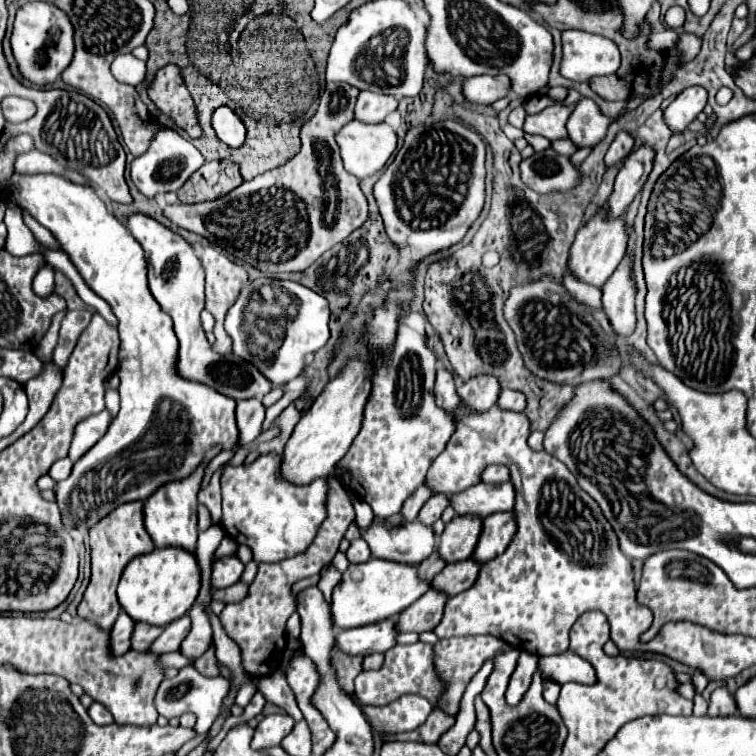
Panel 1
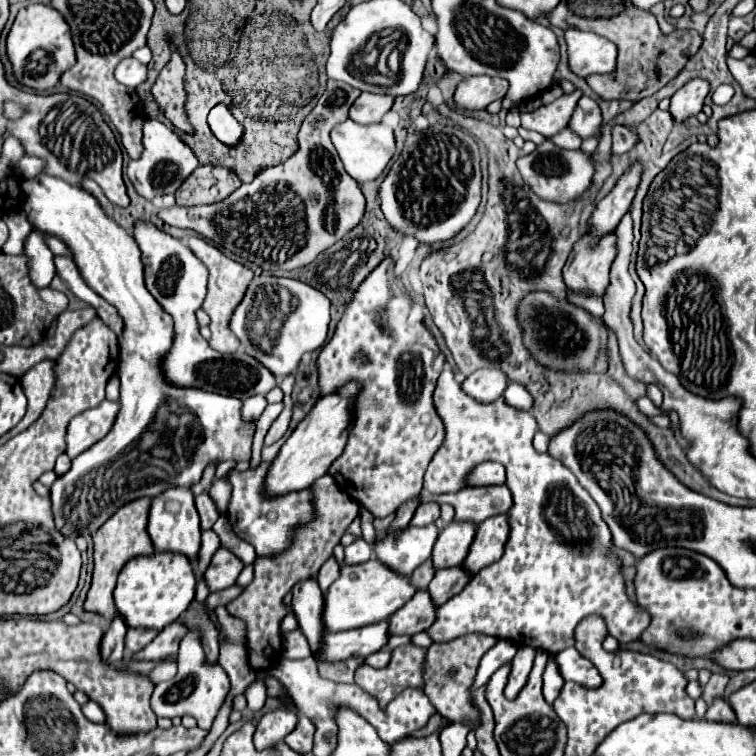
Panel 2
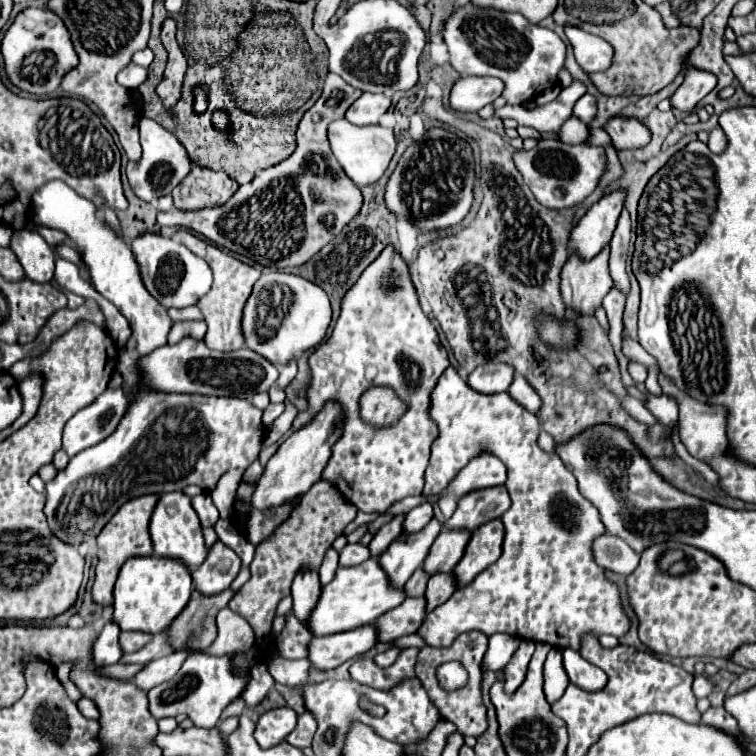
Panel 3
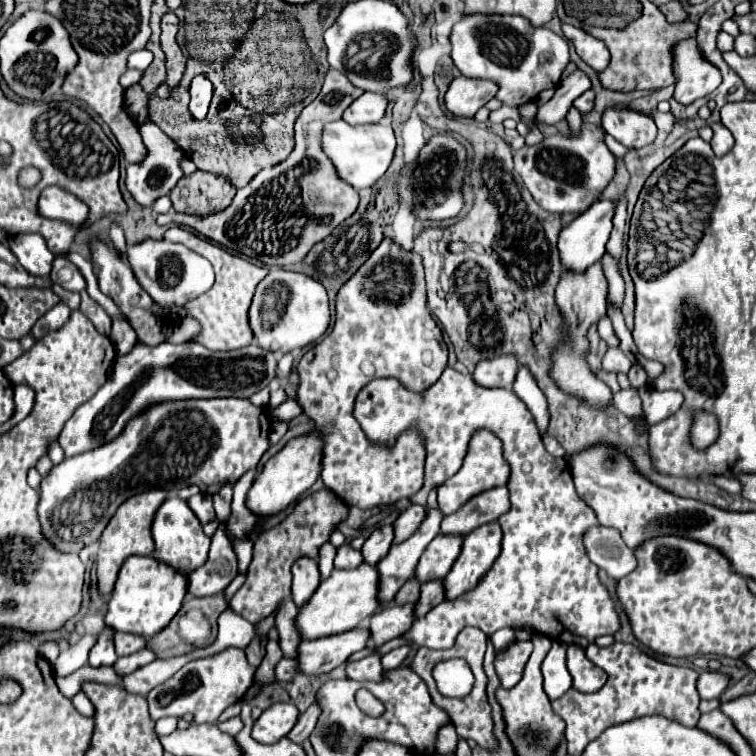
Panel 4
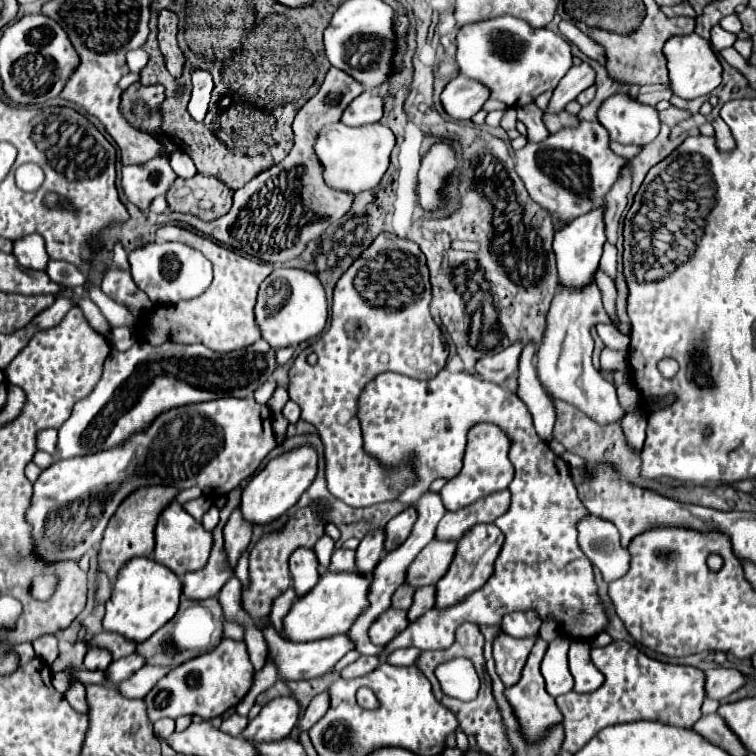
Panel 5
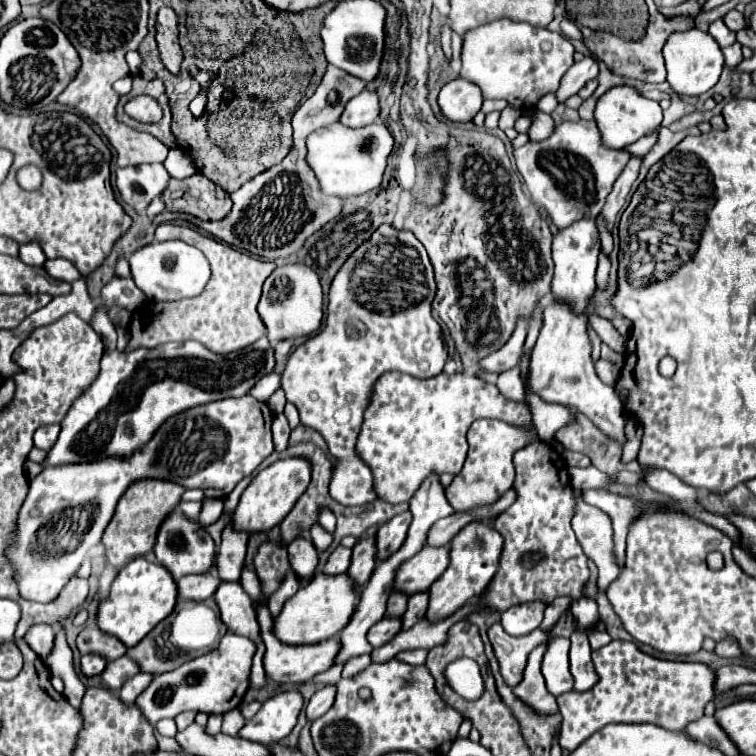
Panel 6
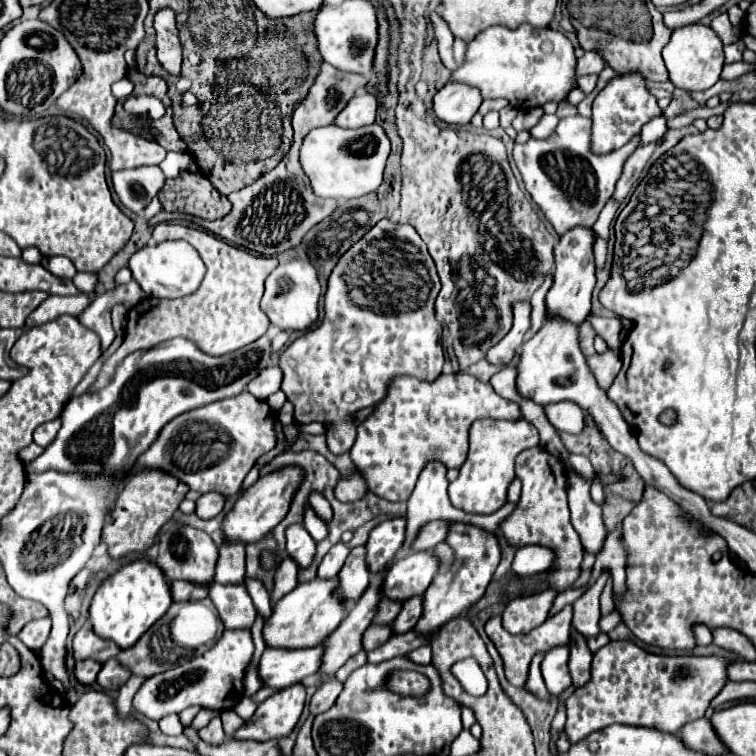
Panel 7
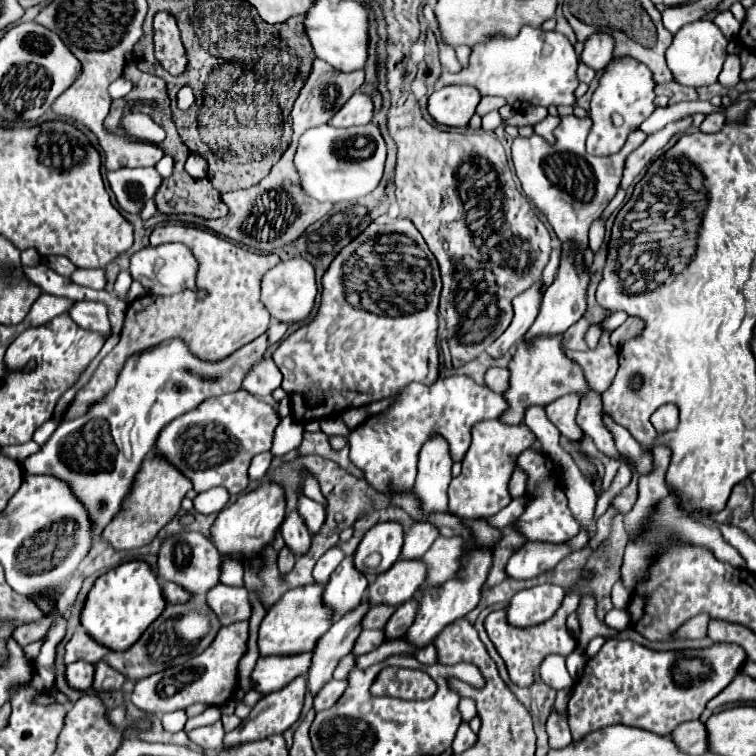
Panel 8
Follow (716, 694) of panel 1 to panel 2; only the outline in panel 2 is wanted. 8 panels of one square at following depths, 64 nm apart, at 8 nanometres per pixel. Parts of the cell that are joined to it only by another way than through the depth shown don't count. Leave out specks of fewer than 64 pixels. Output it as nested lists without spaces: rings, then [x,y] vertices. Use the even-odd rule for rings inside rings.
[[[718,698],[706,712],[704,716],[710,722],[726,722],[726,724],[736,724],[736,716],[732,712],[732,708],[726,704],[726,700]]]

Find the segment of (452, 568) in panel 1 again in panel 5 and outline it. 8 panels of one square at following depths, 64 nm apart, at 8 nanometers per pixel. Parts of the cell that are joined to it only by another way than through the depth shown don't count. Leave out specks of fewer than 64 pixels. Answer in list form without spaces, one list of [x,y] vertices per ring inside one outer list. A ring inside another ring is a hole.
[[[434,586],[418,588],[414,594],[414,602],[408,610],[408,620],[416,622],[424,612],[428,612],[434,606]]]

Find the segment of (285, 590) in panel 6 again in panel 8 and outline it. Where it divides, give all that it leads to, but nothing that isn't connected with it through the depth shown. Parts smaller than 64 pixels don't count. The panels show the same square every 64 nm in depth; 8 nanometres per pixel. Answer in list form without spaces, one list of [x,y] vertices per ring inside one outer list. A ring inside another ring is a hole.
[[[284,546],[284,548],[280,550],[280,554],[278,554],[278,568],[280,568],[280,572],[290,572],[294,560],[296,560],[296,556],[292,554],[292,550]]]

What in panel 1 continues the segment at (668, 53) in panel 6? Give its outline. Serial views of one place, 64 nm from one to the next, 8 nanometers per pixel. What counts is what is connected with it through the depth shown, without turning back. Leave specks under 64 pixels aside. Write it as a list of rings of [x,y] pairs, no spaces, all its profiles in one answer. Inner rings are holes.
[[[690,86],[690,88],[682,90],[672,100],[672,104],[664,110],[666,122],[670,124],[672,132],[686,130],[686,126],[692,120],[696,120],[696,116],[704,110],[706,98],[708,98],[708,92],[704,92],[702,86]]]

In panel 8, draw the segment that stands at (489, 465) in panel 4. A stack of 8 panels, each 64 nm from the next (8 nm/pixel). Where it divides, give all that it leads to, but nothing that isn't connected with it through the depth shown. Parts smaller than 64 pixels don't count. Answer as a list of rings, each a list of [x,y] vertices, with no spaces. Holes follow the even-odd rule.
[[[486,420],[478,422],[472,428],[472,444],[468,452],[462,458],[462,472],[452,478],[448,488],[448,510],[454,514],[472,534],[474,548],[496,548],[496,544],[502,538],[502,532],[498,528],[492,528],[488,524],[488,518],[498,514],[504,506],[512,502],[512,496],[508,492],[508,482],[516,464],[518,454],[534,442],[534,434],[526,428],[526,424],[520,426],[506,426],[498,424],[498,420]]]

